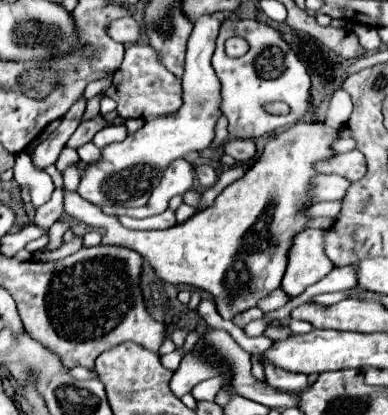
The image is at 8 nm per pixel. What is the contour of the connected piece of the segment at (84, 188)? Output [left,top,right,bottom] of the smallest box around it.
[78,17,222,207]

